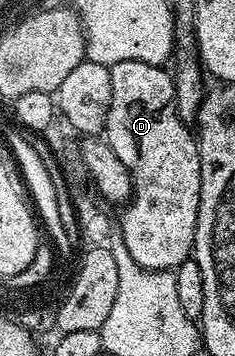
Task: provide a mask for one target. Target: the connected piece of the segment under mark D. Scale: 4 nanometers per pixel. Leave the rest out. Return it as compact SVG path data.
M117 61L110 64L111 80L113 81L113 101L109 105L109 117L107 118L107 126L105 128L105 138L107 144L113 149L113 153L117 153L117 157L121 157L121 165L125 165L125 169L129 169L131 174L131 185L133 188L133 196L130 201L122 208L123 219L118 220L119 228L123 234L125 247L129 249L129 257L137 265L143 267L147 271L172 271L176 267L183 264L186 259L192 258L195 250L195 230L197 229L197 213L199 212L199 202L201 201L201 157L199 156L199 144L196 136L193 134L192 128L184 123L178 115L177 105L175 104L175 87L172 79L172 72L163 67L154 67L145 61Z

